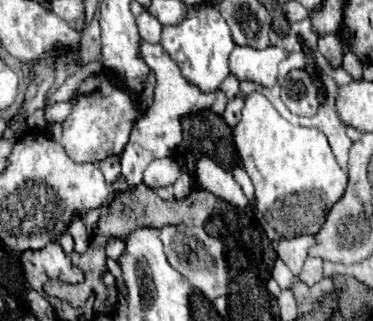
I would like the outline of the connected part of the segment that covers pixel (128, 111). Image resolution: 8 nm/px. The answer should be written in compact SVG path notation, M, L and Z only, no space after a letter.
M104 75L88 77L70 103L72 113L64 121L64 135L60 145L78 163L94 163L108 155L120 155L120 149L124 149L124 141L128 141L128 133L132 131L136 117L142 117L126 89L110 83L110 79Z

